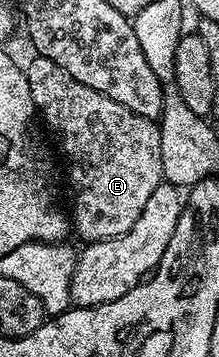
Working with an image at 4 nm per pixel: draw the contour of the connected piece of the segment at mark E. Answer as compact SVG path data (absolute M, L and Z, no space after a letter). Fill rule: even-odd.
M39 55L32 57L29 68L24 69L23 79L29 84L29 99L32 107L41 111L43 119L49 123L51 131L57 135L57 140L61 143L61 152L65 155L65 160L69 163L69 184L73 187L73 212L71 208L71 228L74 233L78 232L82 236L82 241L92 242L94 240L106 240L107 238L115 238L119 234L127 234L127 230L131 230L131 226L135 226L135 218L139 218L139 214L143 214L143 206L147 206L147 198L151 198L151 194L155 191L155 186L163 183L163 158L159 158L159 127L152 119L141 117L135 114L127 106L120 105L107 95L99 93L97 90L85 86L81 82L77 82L75 78L67 74L53 61Z

